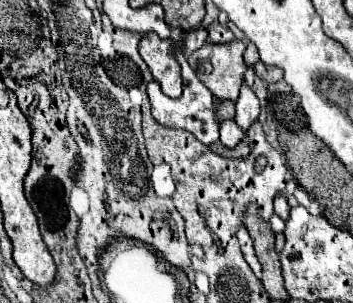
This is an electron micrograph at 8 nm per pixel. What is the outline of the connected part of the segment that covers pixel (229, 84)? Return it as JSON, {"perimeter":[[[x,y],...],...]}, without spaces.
{"perimeter":[[[244,41],[222,43],[216,47],[212,47],[212,43],[204,43],[188,57],[188,63],[196,71],[198,79],[212,91],[212,95],[220,97],[222,101],[236,101],[248,69],[244,51]]]}

